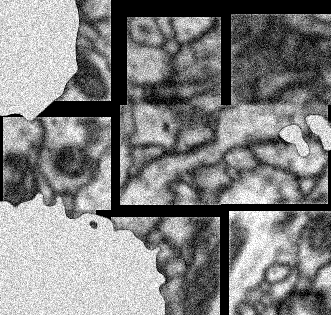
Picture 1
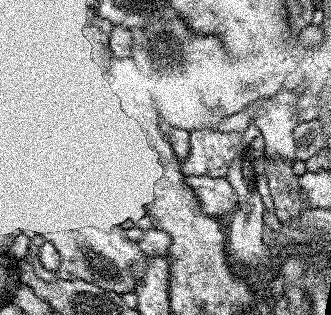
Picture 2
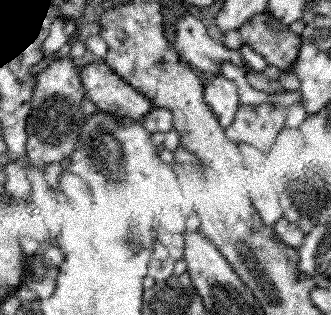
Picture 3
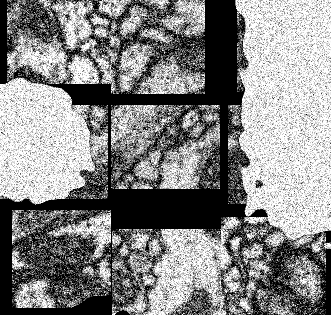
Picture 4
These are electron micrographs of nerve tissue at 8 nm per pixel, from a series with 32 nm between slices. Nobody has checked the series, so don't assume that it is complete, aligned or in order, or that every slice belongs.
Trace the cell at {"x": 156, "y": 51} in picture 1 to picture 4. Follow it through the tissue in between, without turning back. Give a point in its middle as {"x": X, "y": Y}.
{"x": 74, "y": 16}

